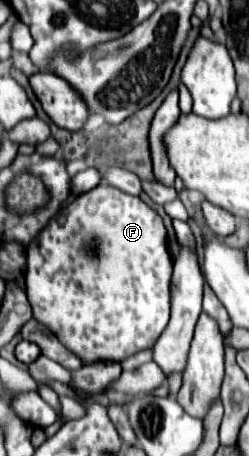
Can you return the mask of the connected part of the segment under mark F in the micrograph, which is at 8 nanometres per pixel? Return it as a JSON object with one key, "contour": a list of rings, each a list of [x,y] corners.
{"contour":[[[100,183],[98,187],[94,187],[92,191],[86,191],[82,195],[78,195],[74,201],[70,201],[68,205],[64,205],[58,215],[54,215],[54,219],[50,219],[50,223],[40,231],[38,239],[34,239],[34,243],[30,243],[30,247],[26,249],[28,255],[28,267],[26,267],[26,295],[28,301],[32,305],[32,315],[38,323],[42,323],[44,327],[48,327],[58,339],[60,343],[64,343],[64,347],[68,351],[72,351],[74,355],[80,355],[82,363],[90,365],[90,363],[98,363],[98,361],[124,361],[126,357],[142,351],[142,349],[150,349],[156,339],[160,337],[160,333],[164,331],[164,327],[168,325],[170,319],[170,277],[172,277],[172,255],[168,251],[168,243],[166,243],[166,227],[162,223],[162,217],[152,211],[140,197],[132,197],[128,193],[122,193],[106,183]]]}

